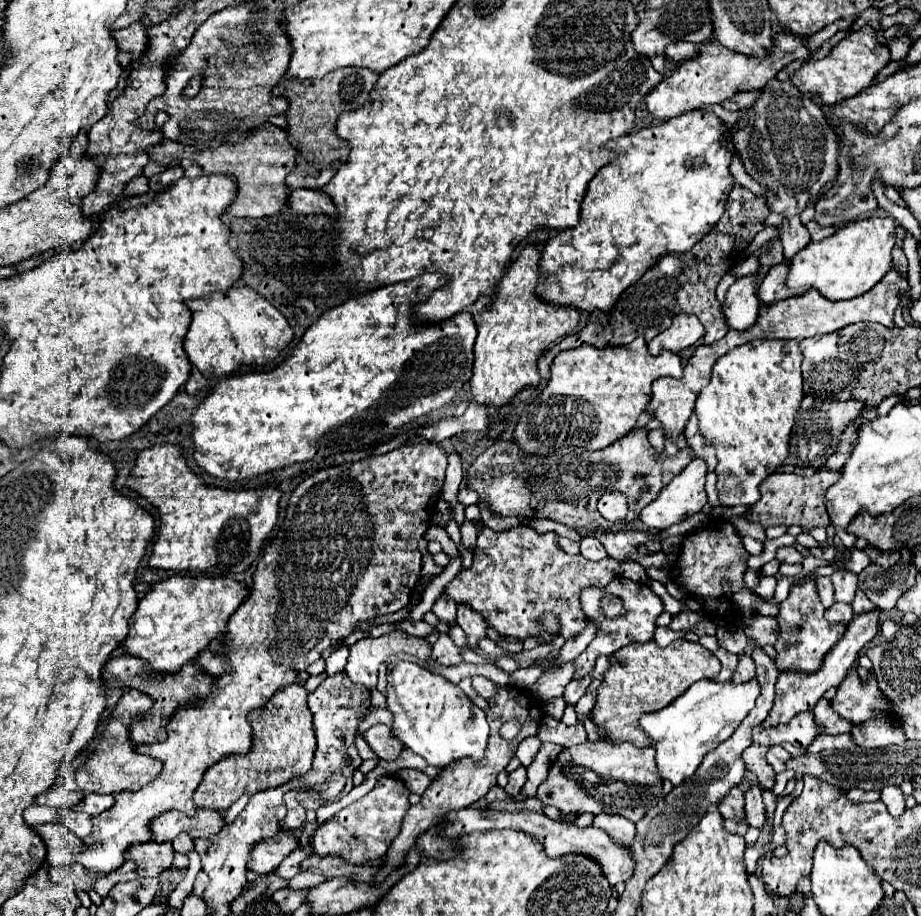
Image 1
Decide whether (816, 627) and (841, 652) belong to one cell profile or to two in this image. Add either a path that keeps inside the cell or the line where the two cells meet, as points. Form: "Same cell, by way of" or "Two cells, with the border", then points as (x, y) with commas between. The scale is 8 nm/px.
Two cells, with the border (781, 672), (797, 669), (802, 670), (804, 673), (815, 673), (822, 666), (827, 652), (843, 637), (846, 625)

